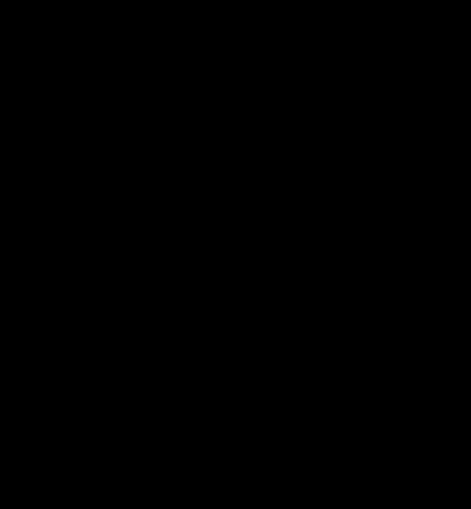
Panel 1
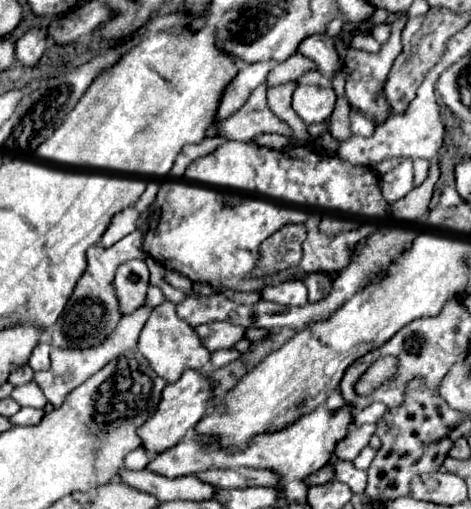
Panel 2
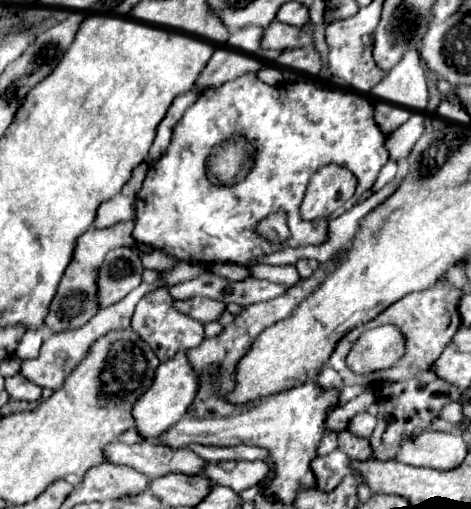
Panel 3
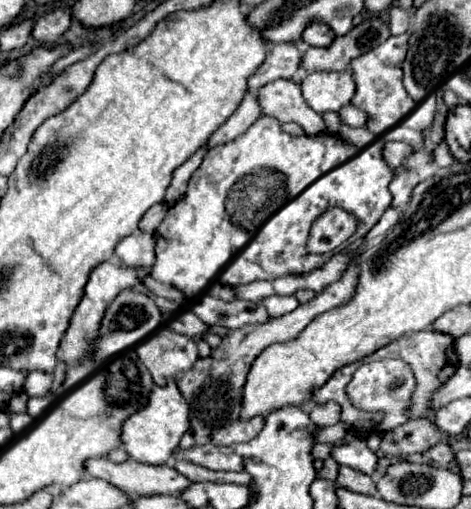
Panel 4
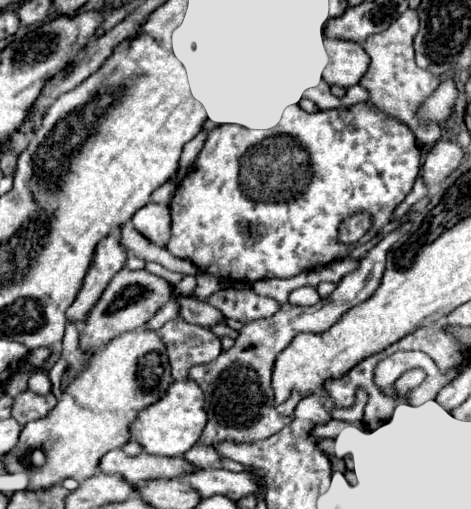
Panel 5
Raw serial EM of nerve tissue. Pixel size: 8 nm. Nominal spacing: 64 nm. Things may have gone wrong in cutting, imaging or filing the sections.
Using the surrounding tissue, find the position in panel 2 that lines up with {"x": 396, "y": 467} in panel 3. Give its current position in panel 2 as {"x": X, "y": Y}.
{"x": 396, "y": 501}

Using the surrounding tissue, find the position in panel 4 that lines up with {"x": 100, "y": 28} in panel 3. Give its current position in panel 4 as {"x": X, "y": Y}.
{"x": 122, "y": 72}

